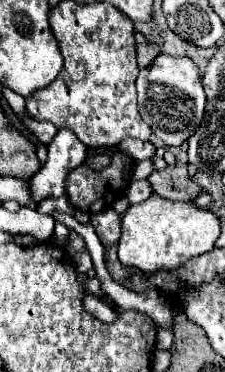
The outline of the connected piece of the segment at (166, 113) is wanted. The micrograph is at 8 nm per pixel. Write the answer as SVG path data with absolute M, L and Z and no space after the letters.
M163 53L157 55L149 67L141 69L137 77L137 93L139 113L143 121L167 147L177 147L185 143L195 133L195 127L199 127L199 123L203 121L205 93L201 85L201 75L197 65L187 57L171 57Z

